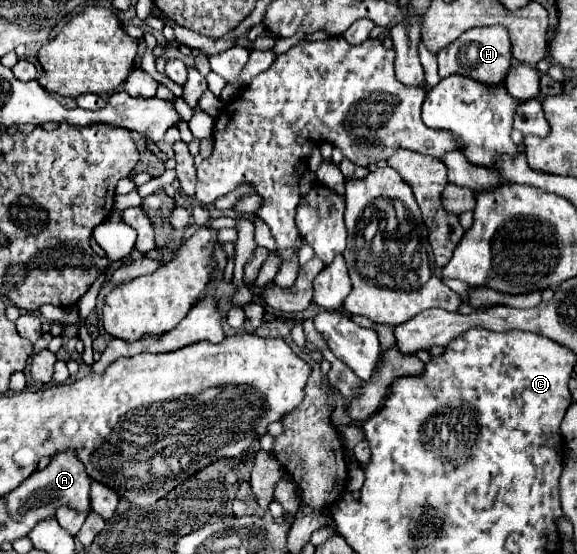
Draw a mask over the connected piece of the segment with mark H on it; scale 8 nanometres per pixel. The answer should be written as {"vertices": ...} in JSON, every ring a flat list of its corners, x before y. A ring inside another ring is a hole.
{"vertices":[[503,26,473,28,465,34,461,34,453,44,443,48,437,54,437,60,439,60,439,76,441,78,447,78,451,74,461,74,461,76,467,76,485,86,499,86,501,76,505,76,505,68,509,68,509,62,513,62,509,34]]}

